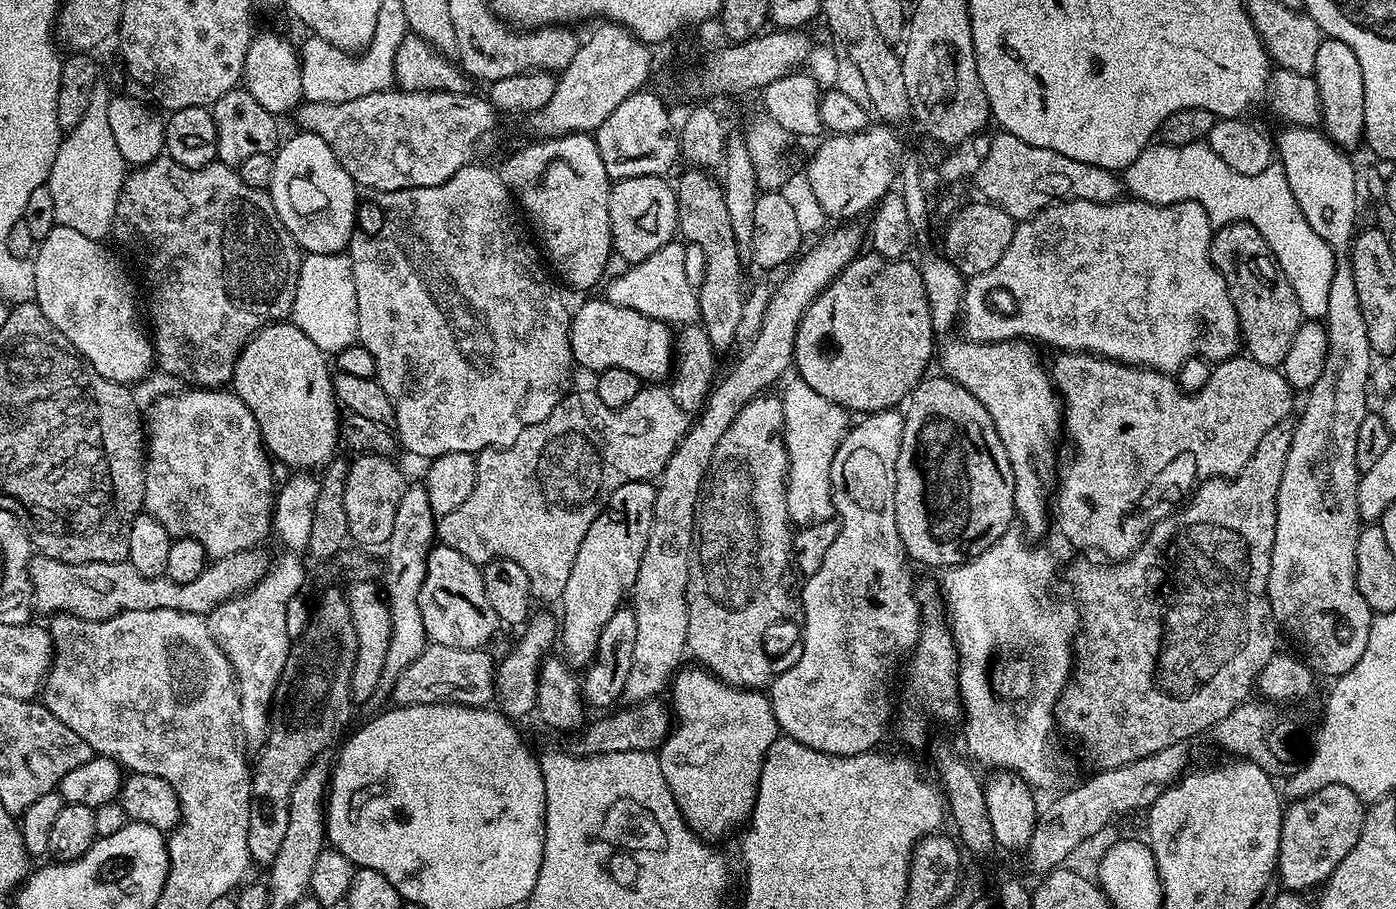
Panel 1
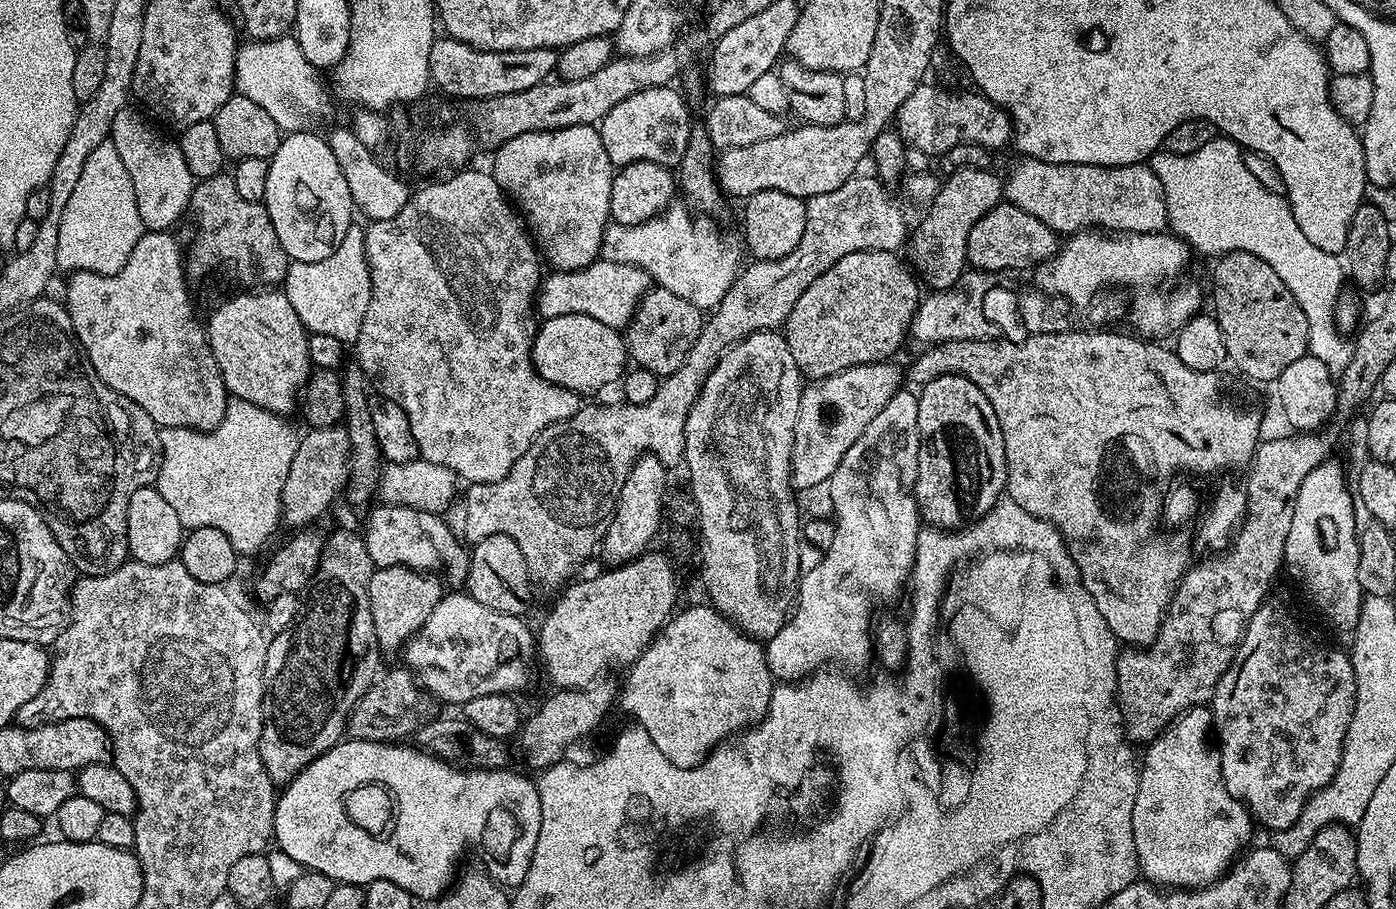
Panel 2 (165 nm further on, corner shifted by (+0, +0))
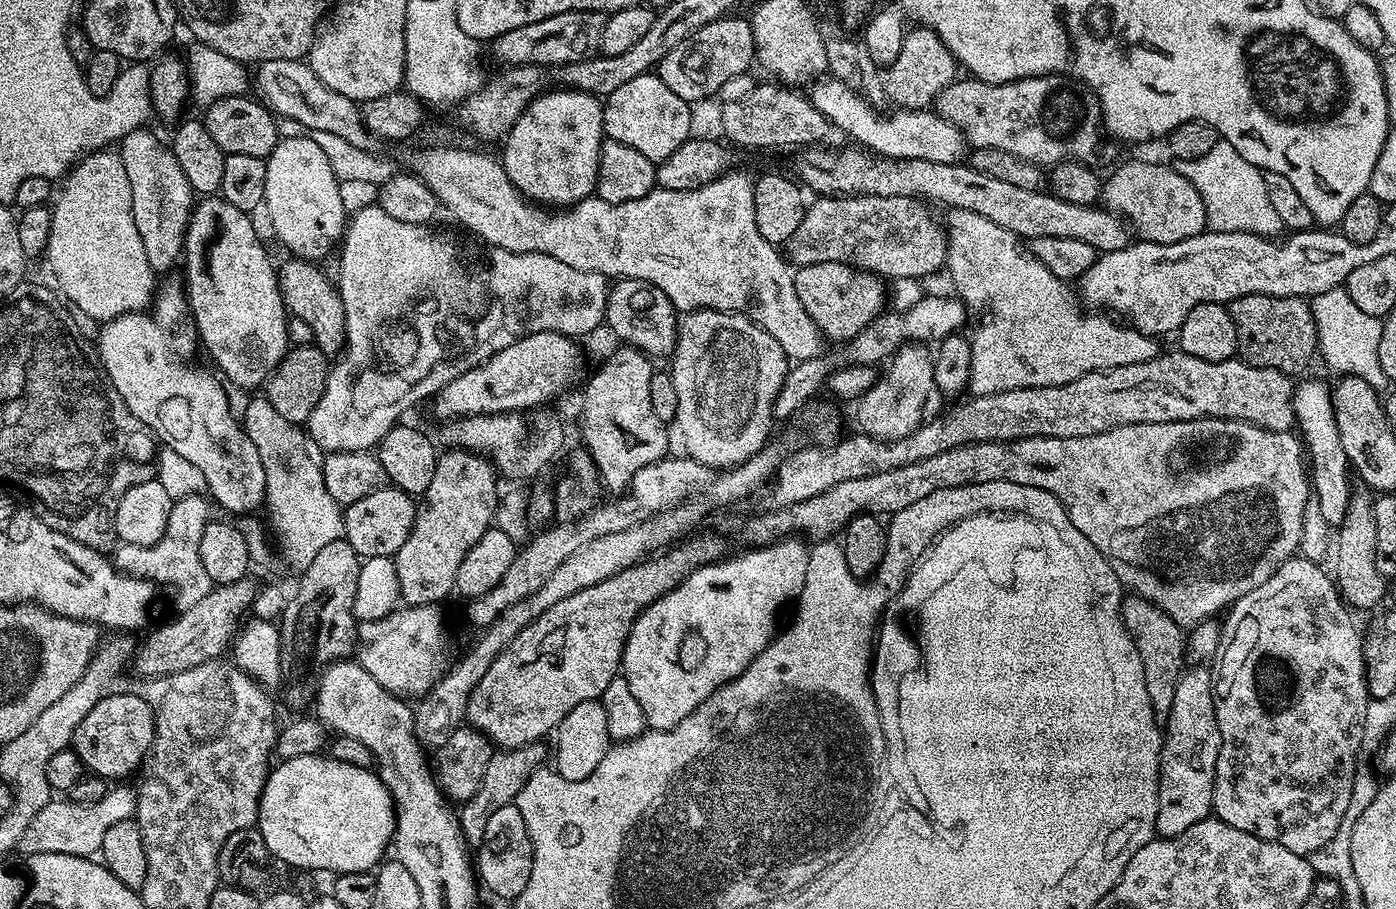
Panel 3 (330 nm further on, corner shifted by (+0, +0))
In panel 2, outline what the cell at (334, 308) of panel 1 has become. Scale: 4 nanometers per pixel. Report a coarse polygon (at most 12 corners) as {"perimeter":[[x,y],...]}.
{"perimeter":[[365,229],[291,261],[284,293],[309,333],[355,343],[372,297]]}

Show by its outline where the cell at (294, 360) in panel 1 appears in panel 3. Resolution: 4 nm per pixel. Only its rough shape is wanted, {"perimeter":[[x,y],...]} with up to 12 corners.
{"perimeter":[[192,209],[196,335],[231,387],[265,383],[290,313],[253,217]]}

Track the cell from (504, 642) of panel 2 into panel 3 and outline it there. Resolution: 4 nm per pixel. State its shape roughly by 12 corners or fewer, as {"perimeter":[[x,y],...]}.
{"perimeter":[[440,604],[359,621],[354,656],[419,698],[449,667]]}

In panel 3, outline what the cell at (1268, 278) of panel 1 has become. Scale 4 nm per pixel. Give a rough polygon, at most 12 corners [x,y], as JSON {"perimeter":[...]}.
{"perimeter":[[1307,299],[1233,300],[1245,364],[1295,374],[1317,355]]}

